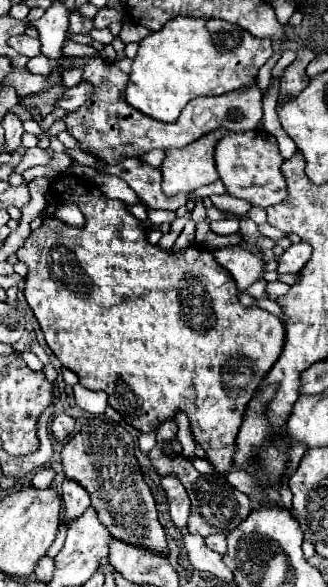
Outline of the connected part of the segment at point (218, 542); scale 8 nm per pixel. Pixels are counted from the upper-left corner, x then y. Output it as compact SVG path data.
M225 534L207 536L205 542L207 542L207 546L209 546L211 550L215 550L215 552L219 552L219 554L225 554L225 548L227 548L227 544L225 544Z

